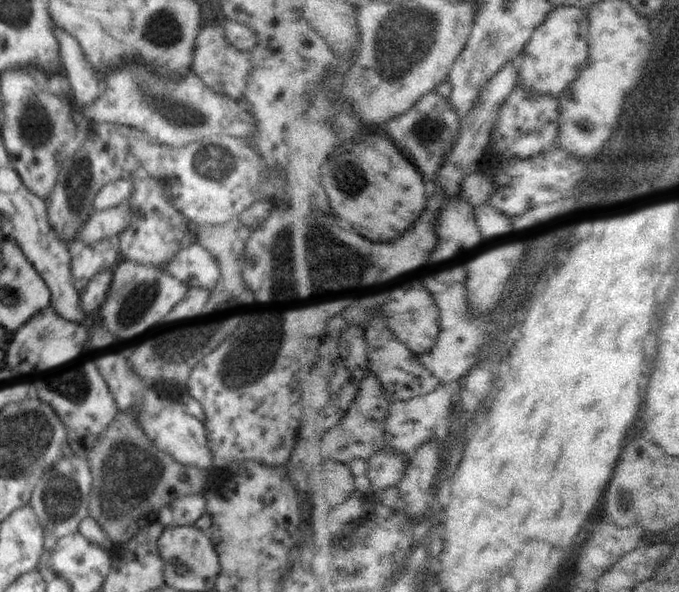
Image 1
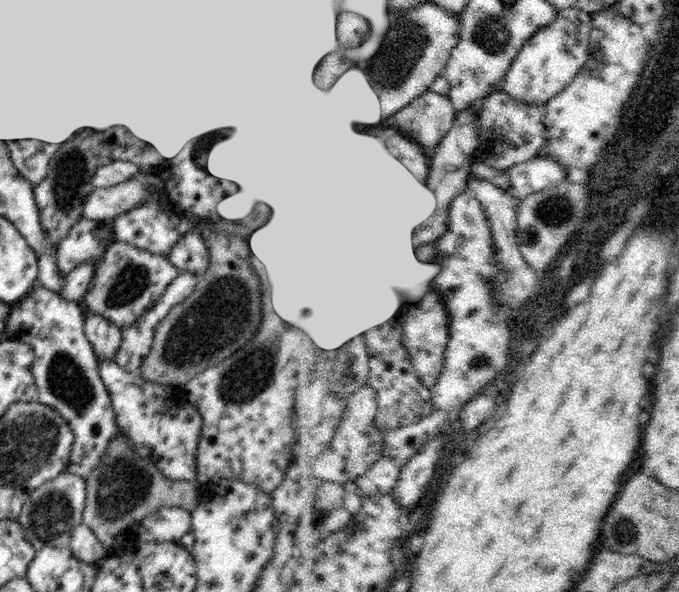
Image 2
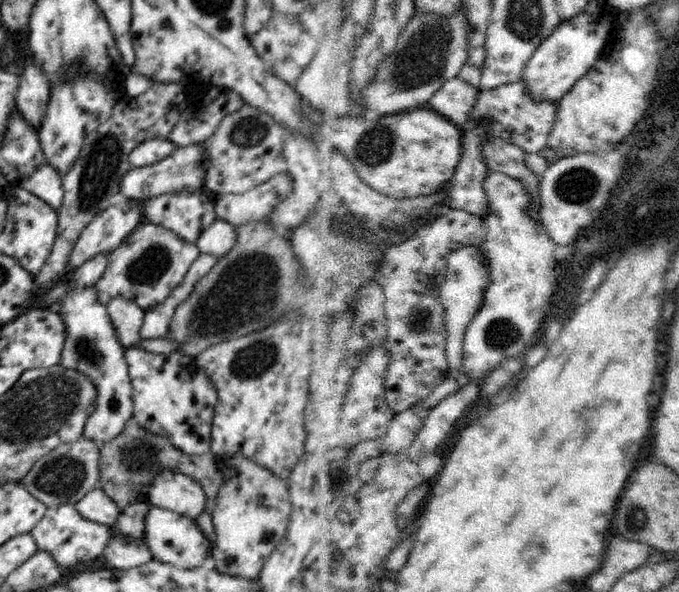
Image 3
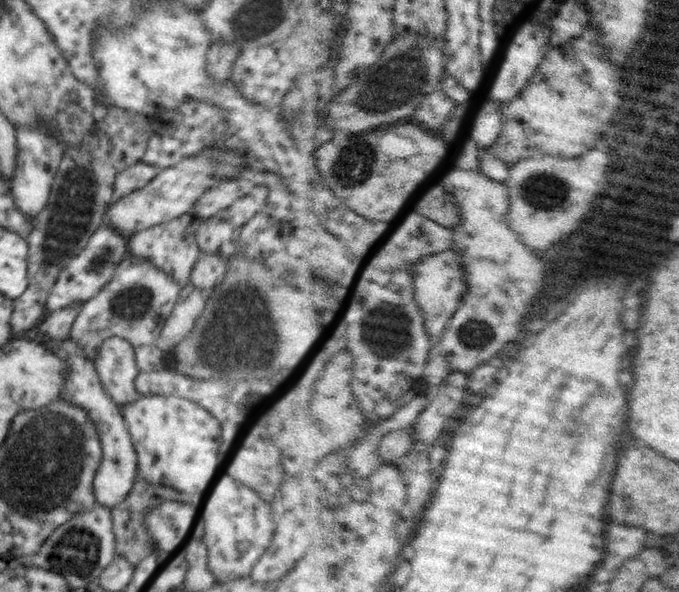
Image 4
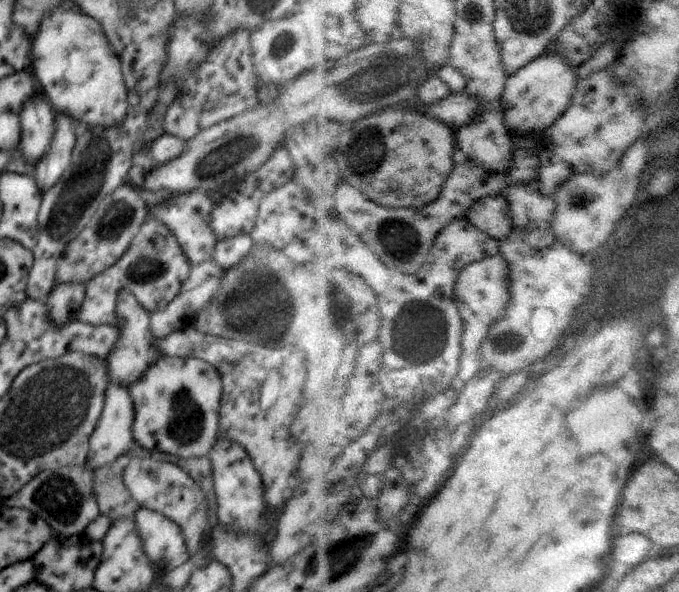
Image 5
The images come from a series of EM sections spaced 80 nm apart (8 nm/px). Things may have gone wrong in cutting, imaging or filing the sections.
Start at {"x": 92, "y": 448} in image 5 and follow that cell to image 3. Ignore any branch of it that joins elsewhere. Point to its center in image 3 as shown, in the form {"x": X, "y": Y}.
{"x": 91, "y": 347}

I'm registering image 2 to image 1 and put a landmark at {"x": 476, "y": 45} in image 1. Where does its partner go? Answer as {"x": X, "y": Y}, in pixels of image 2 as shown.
{"x": 472, "y": 41}

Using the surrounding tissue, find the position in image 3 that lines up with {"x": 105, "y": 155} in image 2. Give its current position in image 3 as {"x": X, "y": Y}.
{"x": 136, "y": 134}

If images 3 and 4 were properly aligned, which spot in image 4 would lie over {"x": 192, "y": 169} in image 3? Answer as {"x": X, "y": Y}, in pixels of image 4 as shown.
{"x": 169, "y": 193}

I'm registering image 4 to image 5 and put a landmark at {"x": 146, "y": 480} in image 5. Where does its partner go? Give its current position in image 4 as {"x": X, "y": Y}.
{"x": 157, "y": 521}

